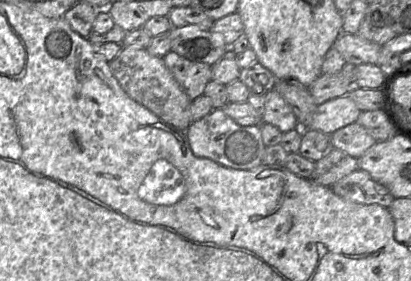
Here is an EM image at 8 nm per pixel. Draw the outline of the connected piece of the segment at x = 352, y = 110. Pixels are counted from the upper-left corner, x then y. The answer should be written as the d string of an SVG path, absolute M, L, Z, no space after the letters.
M349 96L336 97L317 106L307 129L331 135L340 128L356 123L360 112Z

